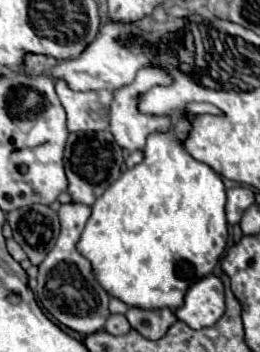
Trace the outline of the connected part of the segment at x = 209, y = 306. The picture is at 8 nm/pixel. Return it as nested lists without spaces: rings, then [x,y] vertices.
[[[214,274],[198,280],[186,292],[184,304],[174,310],[176,318],[194,330],[214,326],[214,322],[224,314],[224,286]]]

